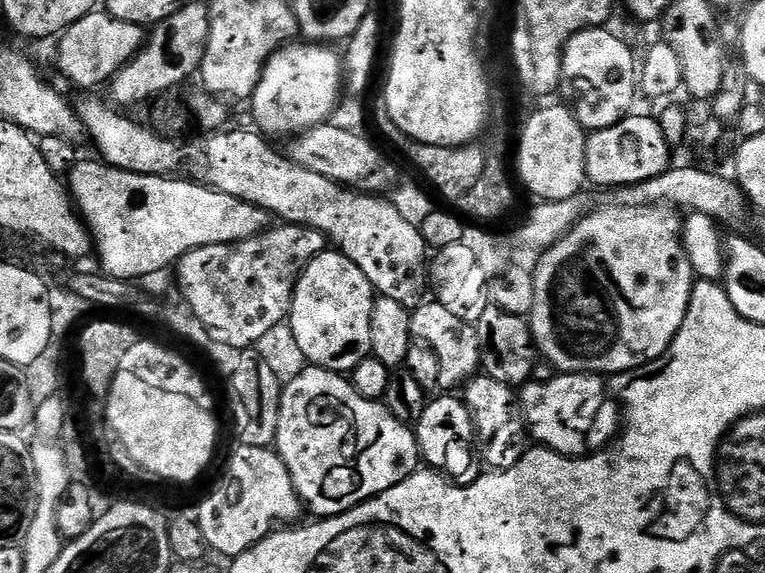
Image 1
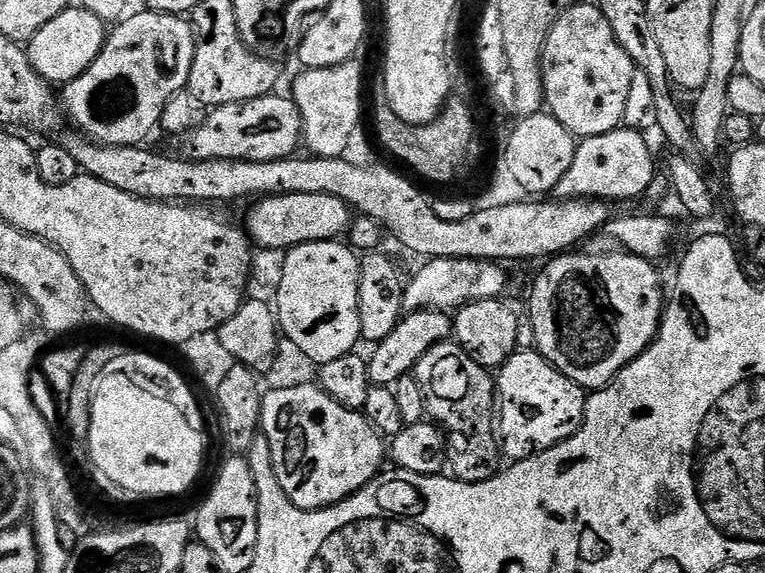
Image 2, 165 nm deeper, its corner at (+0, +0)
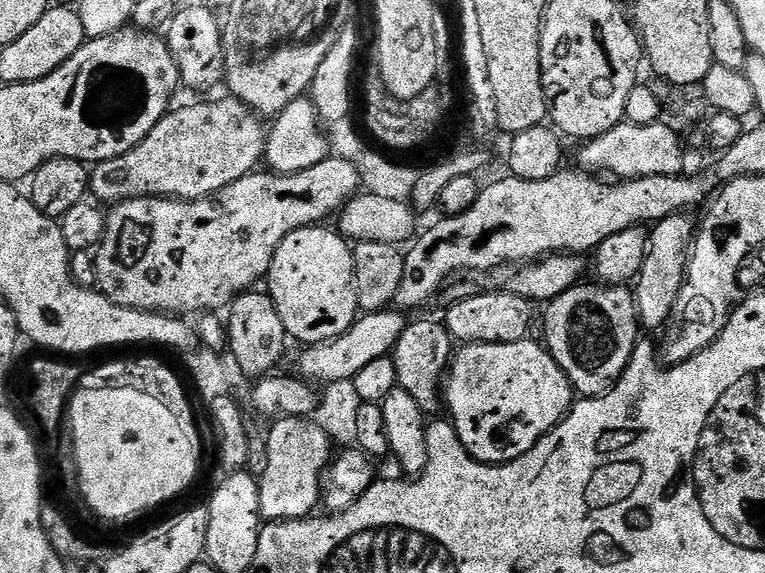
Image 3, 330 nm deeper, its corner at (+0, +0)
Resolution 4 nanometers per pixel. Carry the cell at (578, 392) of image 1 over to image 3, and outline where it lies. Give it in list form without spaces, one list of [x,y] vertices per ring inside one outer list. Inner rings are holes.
[[[532,338],[506,342],[505,344],[466,344],[455,349],[454,355],[446,369],[446,379],[442,384],[442,404],[448,407],[447,415],[452,422],[452,429],[456,432],[456,437],[462,442],[462,446],[467,450],[474,460],[482,460],[485,464],[499,464],[518,458],[526,454],[539,440],[548,435],[561,420],[564,419],[569,408],[574,403],[574,389],[566,378],[566,374],[556,365],[552,355],[548,353],[547,347],[543,343],[535,344]]]

